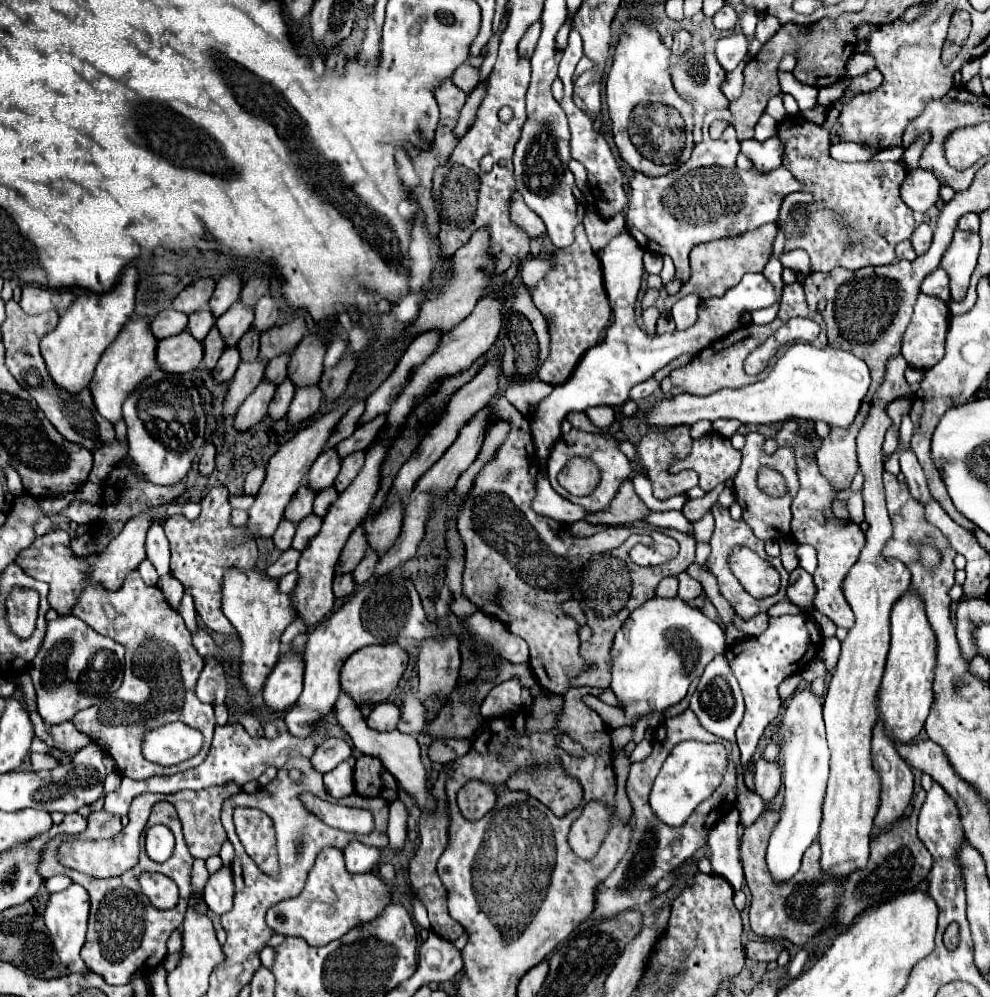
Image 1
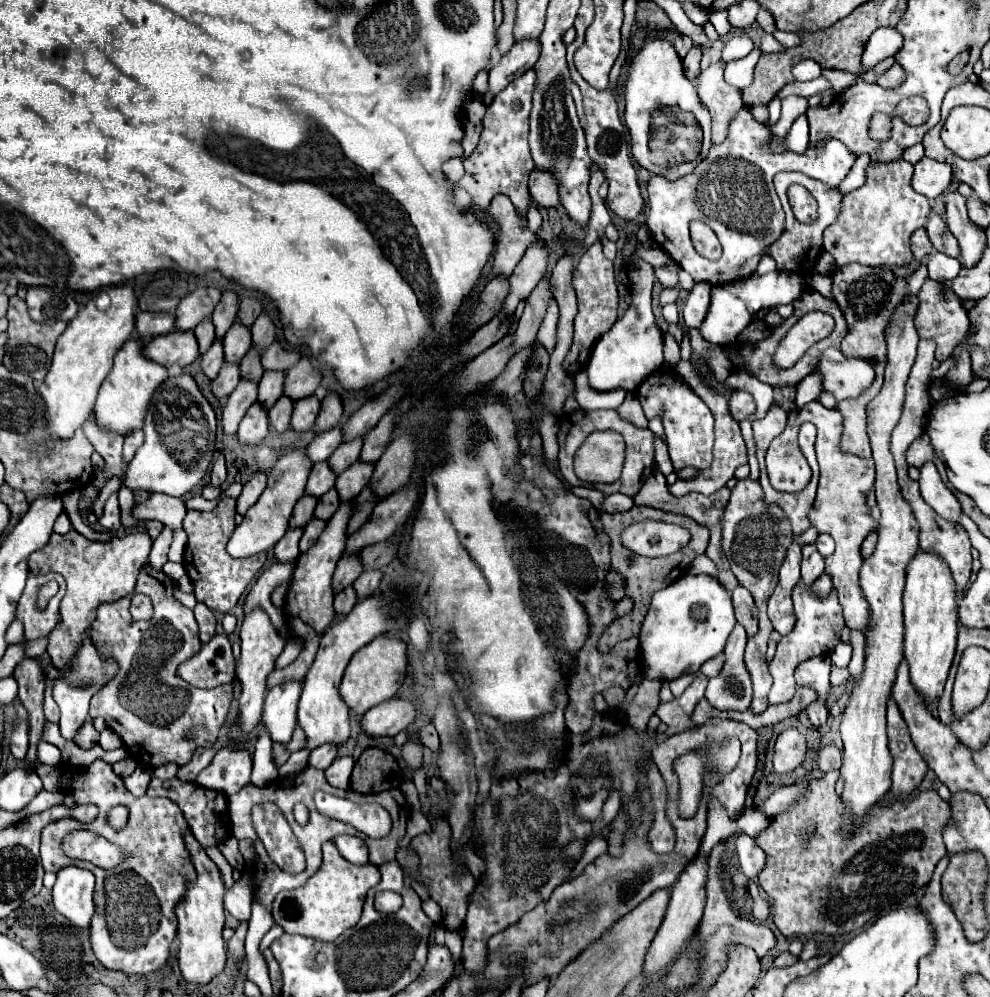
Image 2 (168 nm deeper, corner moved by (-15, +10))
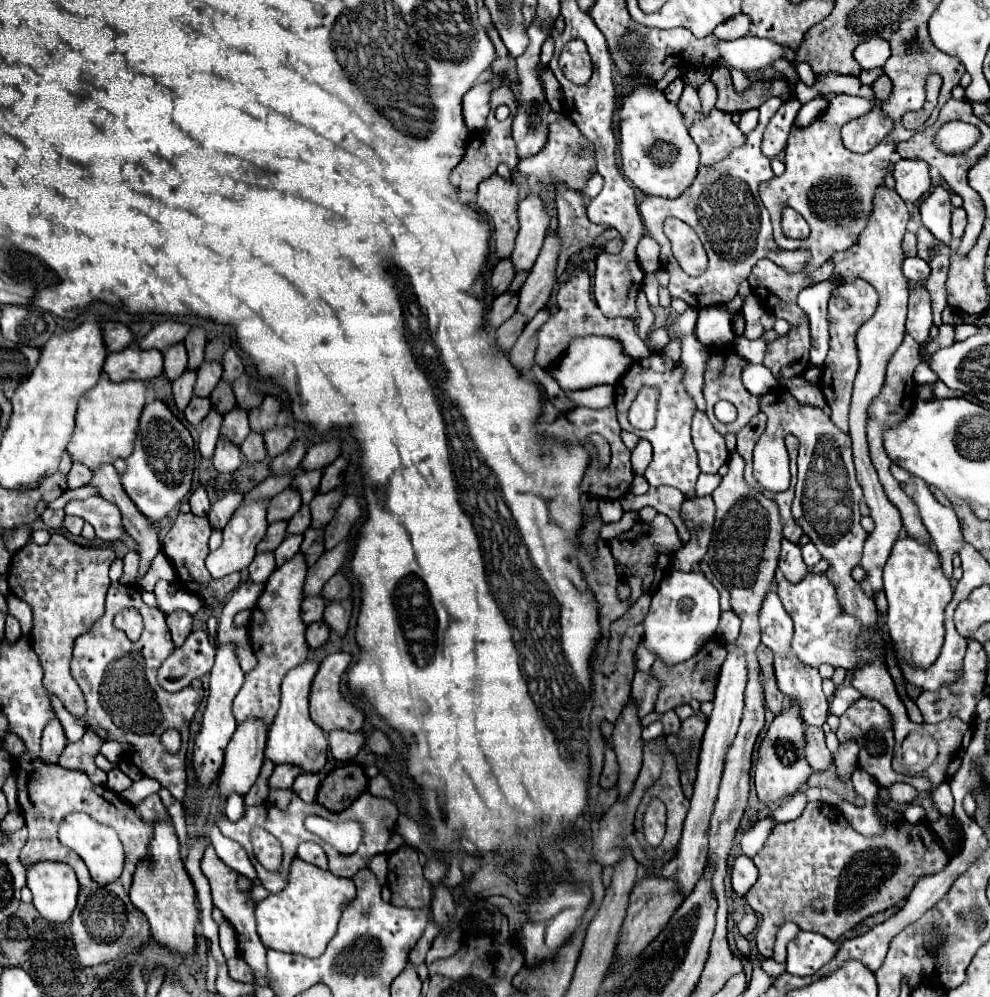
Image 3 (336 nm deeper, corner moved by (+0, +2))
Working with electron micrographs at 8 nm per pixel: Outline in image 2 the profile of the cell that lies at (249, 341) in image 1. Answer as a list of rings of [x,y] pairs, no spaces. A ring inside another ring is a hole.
[[[252,346],[252,348],[248,350],[248,354],[244,356],[244,360],[240,362],[240,374],[242,374],[242,378],[254,380],[254,382],[258,382],[258,380],[262,378],[264,368],[262,368],[262,364],[260,364],[260,348]]]

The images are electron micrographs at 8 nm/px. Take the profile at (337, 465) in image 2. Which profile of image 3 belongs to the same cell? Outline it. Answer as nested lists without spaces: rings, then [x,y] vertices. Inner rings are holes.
[[[317,470],[317,472],[303,472],[303,474],[299,472],[299,474],[291,480],[291,486],[299,492],[303,504],[309,504],[309,502],[311,502],[311,498],[313,498],[315,492],[317,492],[319,480],[321,480],[321,470]]]

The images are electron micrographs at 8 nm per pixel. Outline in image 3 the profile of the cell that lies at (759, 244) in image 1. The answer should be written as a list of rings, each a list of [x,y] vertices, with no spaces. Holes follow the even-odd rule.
[[[677,218],[665,220],[665,236],[671,242],[673,256],[689,276],[701,276],[707,268],[705,248],[691,226]]]

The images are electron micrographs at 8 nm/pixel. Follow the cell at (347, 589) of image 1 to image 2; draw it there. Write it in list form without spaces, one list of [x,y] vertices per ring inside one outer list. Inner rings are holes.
[[[348,586],[348,588],[344,588],[342,592],[336,594],[336,598],[334,598],[334,608],[336,608],[338,614],[348,614],[348,612],[354,608],[356,602],[358,602],[358,596],[356,596],[354,588]]]

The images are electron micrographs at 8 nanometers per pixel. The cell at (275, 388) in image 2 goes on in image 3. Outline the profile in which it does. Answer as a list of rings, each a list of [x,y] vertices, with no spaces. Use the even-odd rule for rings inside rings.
[[[231,410],[229,414],[223,416],[223,424],[221,424],[221,436],[231,440],[235,446],[239,446],[247,434],[249,434],[249,420],[247,420],[247,412],[243,410]]]

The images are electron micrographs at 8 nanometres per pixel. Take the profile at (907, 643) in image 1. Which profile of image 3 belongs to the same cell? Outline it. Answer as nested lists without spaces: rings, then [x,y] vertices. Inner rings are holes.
[[[905,534],[899,536],[885,564],[883,582],[885,582],[883,590],[889,602],[887,610],[889,634],[899,650],[899,656],[907,664],[917,664],[923,668],[931,666],[933,660],[937,660],[943,646],[945,636],[943,612],[953,596],[951,582],[941,570],[939,556],[933,544],[921,544]]]

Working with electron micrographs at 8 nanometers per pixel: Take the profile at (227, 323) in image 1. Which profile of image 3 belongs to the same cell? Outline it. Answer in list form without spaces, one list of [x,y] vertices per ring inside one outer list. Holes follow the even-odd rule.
[[[203,362],[201,368],[197,370],[197,382],[195,382],[195,396],[207,398],[211,390],[217,386],[221,380],[221,364],[219,362]]]

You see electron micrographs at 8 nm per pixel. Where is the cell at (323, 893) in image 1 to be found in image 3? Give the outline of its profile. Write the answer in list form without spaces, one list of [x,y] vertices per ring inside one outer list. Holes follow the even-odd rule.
[[[295,858],[289,866],[285,888],[257,904],[257,934],[265,948],[317,958],[325,952],[327,942],[337,932],[343,908],[347,908],[353,900],[353,880],[337,878],[327,870]]]

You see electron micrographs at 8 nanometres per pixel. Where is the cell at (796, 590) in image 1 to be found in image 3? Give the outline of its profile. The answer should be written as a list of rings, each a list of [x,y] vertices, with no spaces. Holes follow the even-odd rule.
[[[783,538],[781,542],[781,558],[779,558],[779,570],[789,582],[799,582],[807,570],[805,562],[801,560],[801,548],[789,540]]]

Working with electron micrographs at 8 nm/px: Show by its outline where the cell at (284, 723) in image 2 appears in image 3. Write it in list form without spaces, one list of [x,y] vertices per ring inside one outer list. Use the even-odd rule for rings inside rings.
[[[247,720],[237,726],[225,748],[225,762],[219,774],[219,796],[227,800],[231,794],[245,796],[255,784],[263,766],[263,750],[267,742],[267,726],[259,720]]]

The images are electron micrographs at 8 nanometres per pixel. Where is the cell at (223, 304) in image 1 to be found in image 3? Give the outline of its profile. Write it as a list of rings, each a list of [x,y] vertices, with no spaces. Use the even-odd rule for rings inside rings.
[[[201,328],[193,330],[185,338],[185,348],[187,348],[187,370],[197,370],[203,362],[203,350],[205,350],[205,332]]]

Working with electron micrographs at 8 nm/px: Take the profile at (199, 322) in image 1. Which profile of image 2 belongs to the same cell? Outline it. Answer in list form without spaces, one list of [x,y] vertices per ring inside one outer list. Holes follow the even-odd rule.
[[[204,320],[204,324],[198,324],[198,326],[194,328],[194,334],[196,334],[196,340],[198,340],[198,344],[200,344],[200,354],[204,354],[204,352],[212,346],[212,342],[214,342],[214,338],[216,338],[212,320]]]

